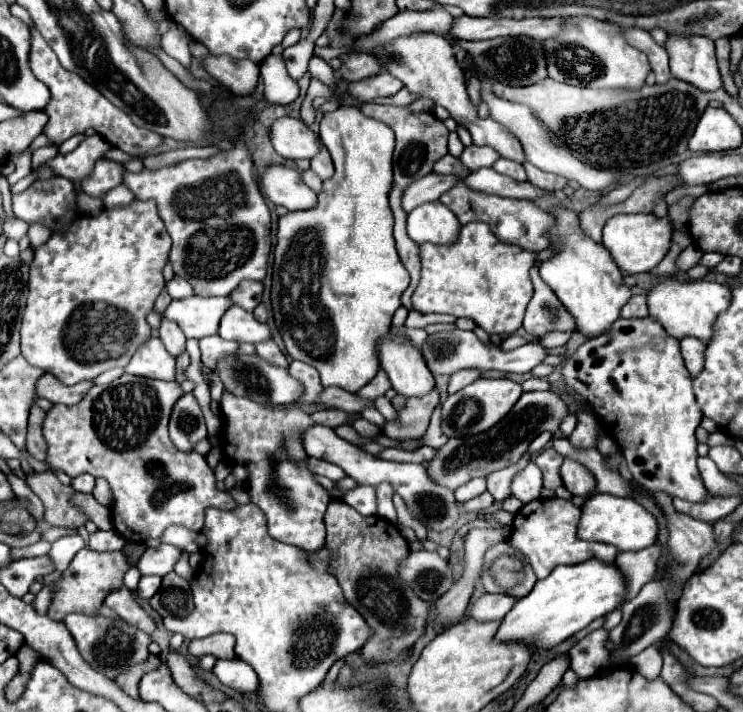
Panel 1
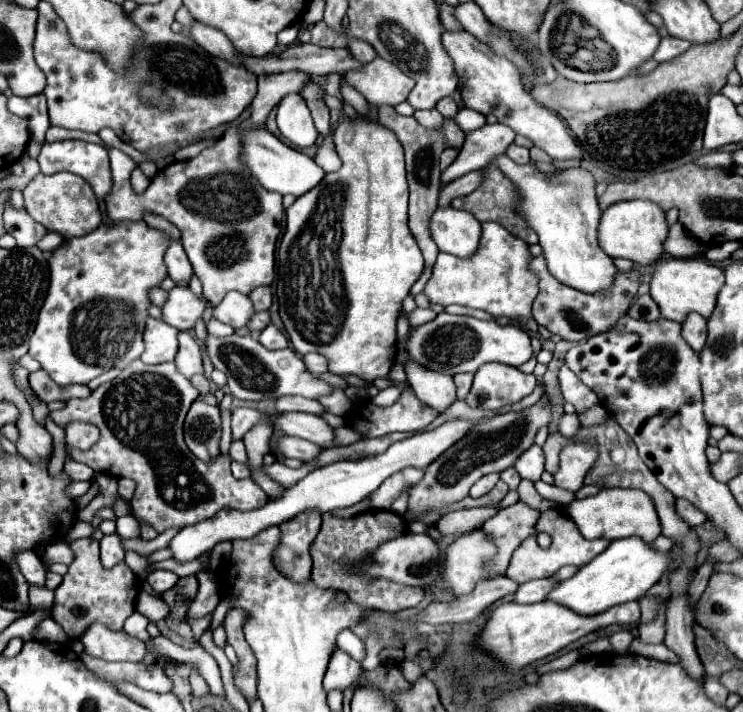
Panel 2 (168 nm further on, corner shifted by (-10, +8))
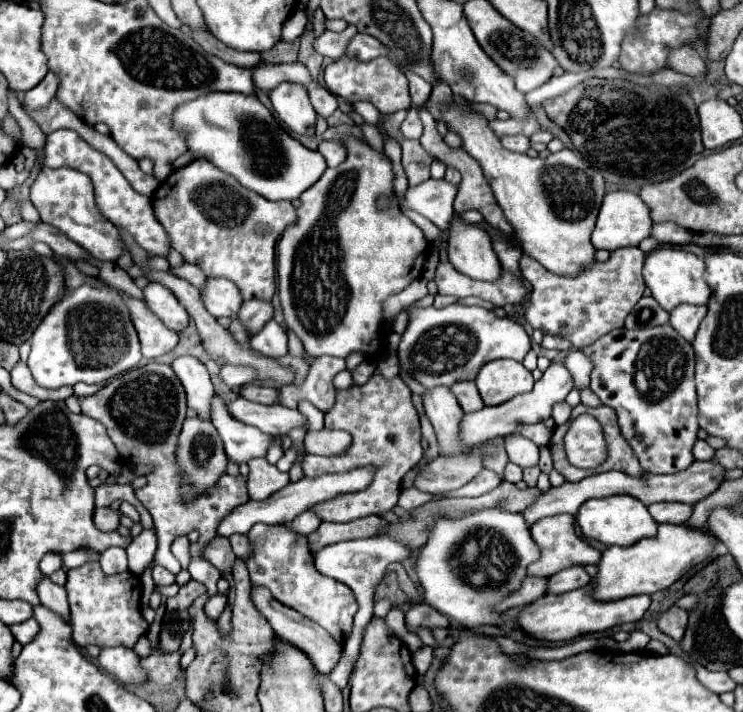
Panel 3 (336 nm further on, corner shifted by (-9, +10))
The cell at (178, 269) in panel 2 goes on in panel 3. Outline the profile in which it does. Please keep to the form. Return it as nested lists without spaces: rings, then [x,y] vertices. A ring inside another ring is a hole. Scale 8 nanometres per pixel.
[[[63,128],[63,130],[55,130],[55,132],[51,132],[47,136],[47,144],[45,144],[45,166],[47,168],[71,166],[75,170],[81,170],[81,172],[89,174],[89,178],[93,180],[93,186],[95,186],[95,204],[97,204],[99,212],[111,224],[115,224],[115,226],[123,228],[125,232],[129,232],[133,236],[133,240],[145,252],[157,254],[157,256],[167,256],[167,250],[169,250],[167,232],[165,232],[165,228],[159,224],[159,220],[153,214],[151,198],[135,192],[131,188],[131,184],[115,168],[115,164],[107,156],[103,156],[101,152],[93,150],[77,132]]]

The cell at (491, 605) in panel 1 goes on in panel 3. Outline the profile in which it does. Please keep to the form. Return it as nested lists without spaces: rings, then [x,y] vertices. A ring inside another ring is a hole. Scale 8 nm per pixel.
[[[571,566],[549,578],[549,594],[563,594],[563,592],[587,586],[589,582],[591,578],[585,572],[585,566]]]

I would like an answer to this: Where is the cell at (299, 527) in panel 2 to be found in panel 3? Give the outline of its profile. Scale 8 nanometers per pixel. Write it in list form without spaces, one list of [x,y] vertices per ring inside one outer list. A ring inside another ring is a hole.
[[[255,524],[249,534],[249,548],[251,554],[247,558],[247,568],[251,574],[251,582],[257,586],[265,586],[271,590],[275,600],[281,604],[297,610],[305,618],[317,622],[325,628],[339,644],[351,636],[353,616],[357,612],[357,600],[351,588],[347,588],[339,580],[325,578],[313,566],[313,556],[309,550],[307,536],[299,536],[285,526],[267,526]]]

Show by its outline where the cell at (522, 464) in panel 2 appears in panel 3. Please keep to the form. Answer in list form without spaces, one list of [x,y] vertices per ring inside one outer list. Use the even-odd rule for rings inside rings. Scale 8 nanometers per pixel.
[[[513,432],[505,438],[505,448],[509,454],[509,460],[515,462],[521,468],[535,466],[539,462],[539,448],[529,438],[521,436],[519,432]]]

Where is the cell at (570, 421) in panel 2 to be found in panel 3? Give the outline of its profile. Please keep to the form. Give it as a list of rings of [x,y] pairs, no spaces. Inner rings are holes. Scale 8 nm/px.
[[[559,402],[559,404],[553,406],[553,414],[551,416],[553,416],[553,420],[555,420],[557,426],[559,424],[565,424],[571,418],[571,406],[567,402]]]

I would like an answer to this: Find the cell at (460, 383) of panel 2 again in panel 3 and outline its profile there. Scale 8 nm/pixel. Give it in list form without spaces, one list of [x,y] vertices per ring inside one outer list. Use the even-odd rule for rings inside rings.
[[[473,382],[453,384],[451,392],[455,394],[455,398],[461,404],[463,412],[475,412],[475,410],[481,410],[485,406],[481,396],[479,396],[479,390],[477,390],[477,386]]]

